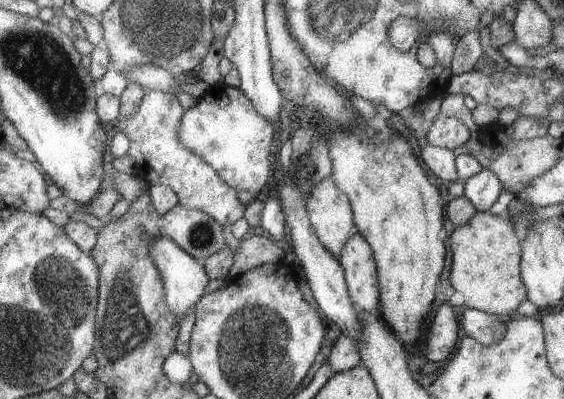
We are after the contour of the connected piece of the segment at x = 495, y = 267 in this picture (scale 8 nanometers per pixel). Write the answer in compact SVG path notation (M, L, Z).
M464 195L450 198L447 213L448 219L455 226L450 243L452 264L449 281L451 285L464 296L464 305L468 308L483 310L507 319L514 317L518 307L528 301L528 289L522 280L522 240L517 237L512 221L499 214L479 212Z

